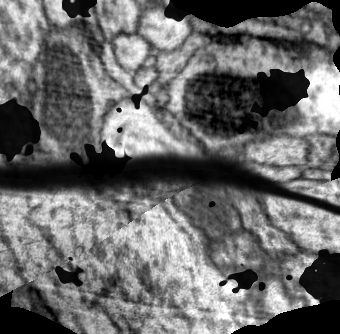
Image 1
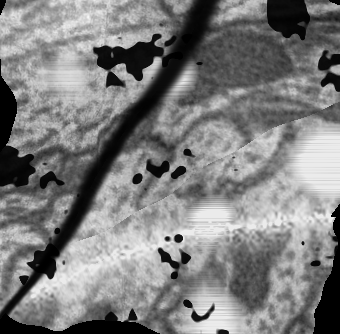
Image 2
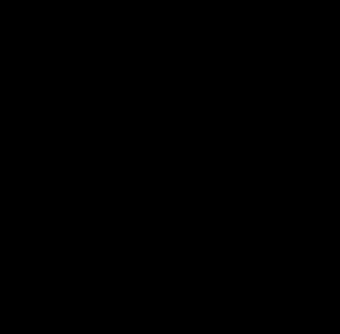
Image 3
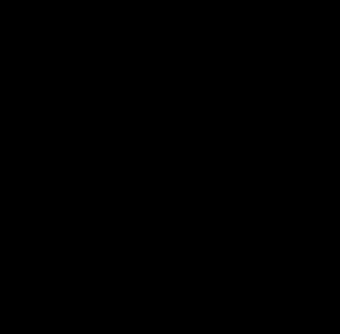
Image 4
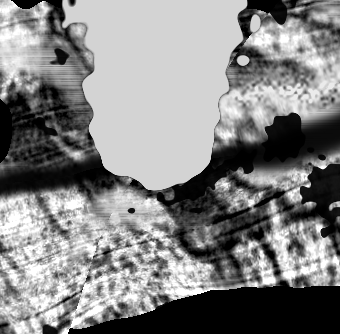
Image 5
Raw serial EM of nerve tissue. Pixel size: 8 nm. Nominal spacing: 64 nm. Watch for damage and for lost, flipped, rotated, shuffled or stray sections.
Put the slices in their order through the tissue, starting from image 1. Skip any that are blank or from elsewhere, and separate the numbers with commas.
1, 5, 2

